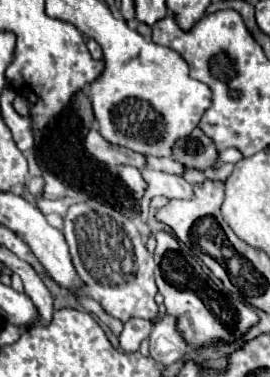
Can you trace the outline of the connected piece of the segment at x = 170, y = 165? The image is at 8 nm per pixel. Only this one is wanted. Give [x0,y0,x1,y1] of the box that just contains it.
[147,157,187,175]

